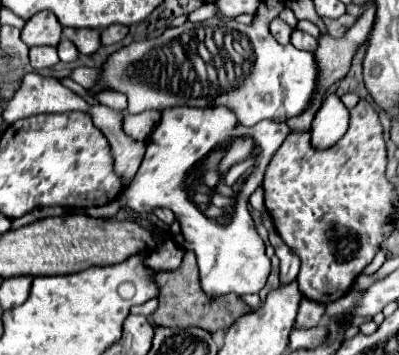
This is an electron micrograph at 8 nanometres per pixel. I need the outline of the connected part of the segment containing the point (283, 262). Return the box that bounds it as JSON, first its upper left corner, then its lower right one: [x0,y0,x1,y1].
[270,233,300,283]

